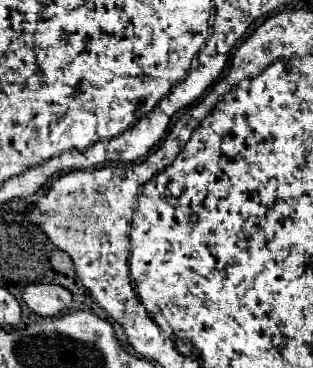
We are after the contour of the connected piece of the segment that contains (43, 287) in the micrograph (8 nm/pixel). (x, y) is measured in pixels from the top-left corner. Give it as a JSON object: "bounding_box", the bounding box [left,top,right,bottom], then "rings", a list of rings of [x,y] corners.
{"bounding_box":[23,283,73,317],"rings":[[[37,283],[27,285],[23,291],[23,301],[43,317],[57,317],[67,311],[73,303],[73,293],[61,285],[53,283]]]}

